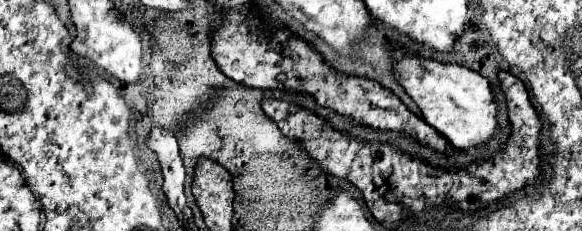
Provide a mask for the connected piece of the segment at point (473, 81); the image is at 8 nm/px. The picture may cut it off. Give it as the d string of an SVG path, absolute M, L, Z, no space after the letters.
M396 51L396 77L406 93L420 107L424 121L444 135L456 149L478 149L486 145L498 131L498 103L490 91L488 81L460 65L444 65L438 61L424 61L414 55Z

